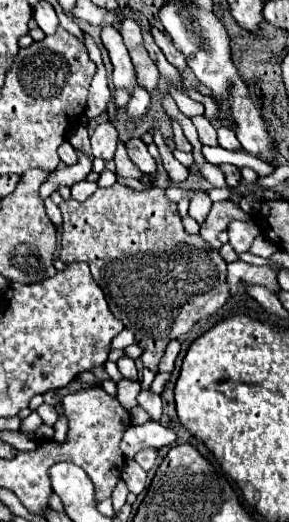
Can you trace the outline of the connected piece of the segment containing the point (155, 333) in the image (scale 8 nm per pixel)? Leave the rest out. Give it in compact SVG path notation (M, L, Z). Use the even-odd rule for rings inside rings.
M115 183L113 187L97 189L97 191L95 191L87 201L83 201L83 203L73 201L73 199L61 201L61 203L59 203L59 209L61 209L61 213L63 213L63 235L61 235L61 253L59 253L59 259L61 259L65 265L83 261L83 263L87 263L87 265L91 267L91 275L93 275L93 279L99 283L99 287L103 289L105 299L107 299L107 303L109 303L109 307L111 307L111 313L113 313L117 319L121 319L127 329L131 329L133 333L137 333L137 345L143 347L141 361L143 361L143 365L145 365L147 369L151 369L151 371L157 369L157 363L159 363L159 359L161 359L161 355L163 355L163 351L165 351L165 347L167 347L167 343L169 343L171 339L177 339L179 335L187 333L187 329L191 329L197 321L207 319L207 317L211 317L213 313L217 313L217 311L225 305L225 301L229 299L229 289L227 289L227 285L225 285L227 263L221 259L219 251L215 251L215 249L209 247L209 253L207 253L207 243L205 243L199 235L185 235L185 231L183 231L183 227L181 227L181 219L179 219L179 215L175 213L175 203L169 203L169 201L165 199L165 193L163 193L161 189L153 189L153 187L151 187L149 191L137 193L137 191L131 191L131 189L127 189L127 187L119 185L119 183ZM185 249L187 249L187 267L153 267L153 265L149 265L149 263L151 263L153 259L157 259L157 257L171 257L175 251L181 253L181 251L185 251Z

